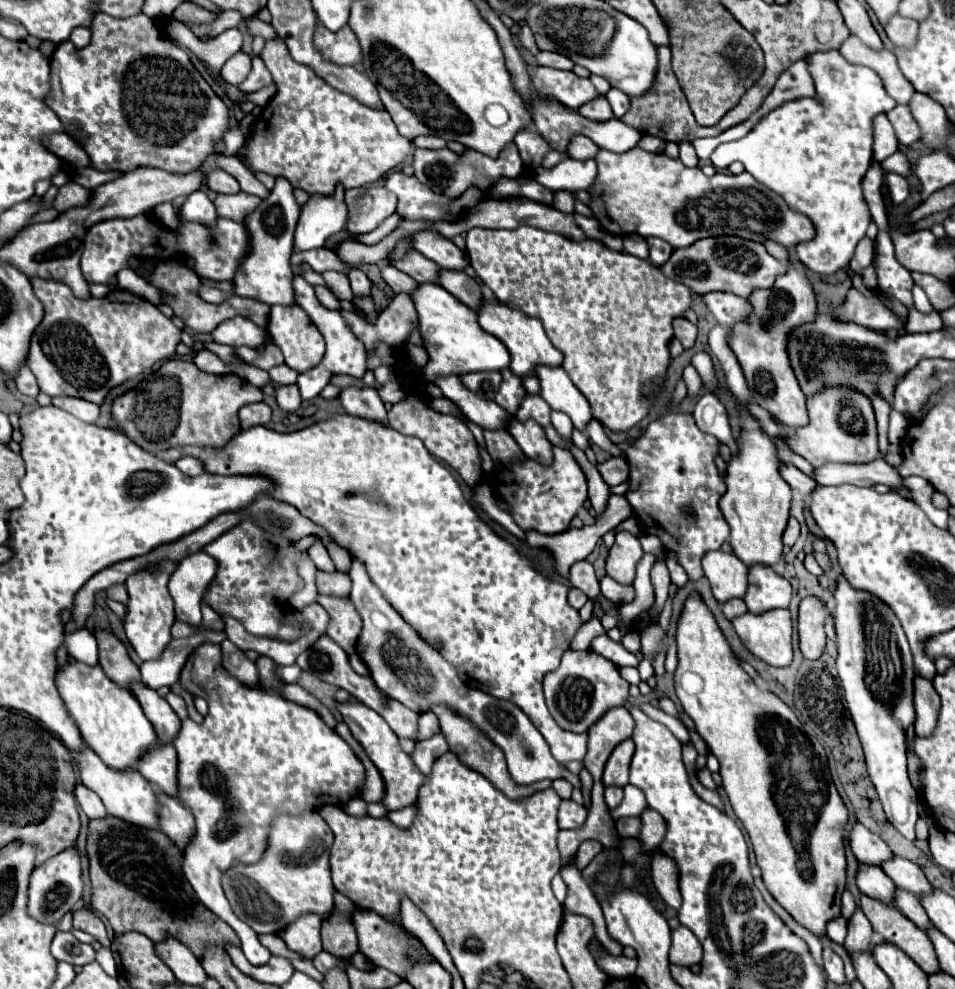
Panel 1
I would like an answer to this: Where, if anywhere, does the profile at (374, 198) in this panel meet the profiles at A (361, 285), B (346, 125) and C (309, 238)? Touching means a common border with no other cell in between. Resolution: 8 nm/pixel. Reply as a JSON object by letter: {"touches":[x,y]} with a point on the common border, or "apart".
{"A":"apart","B":{"touches":[359,186]},"C":{"touches":[346,208]}}

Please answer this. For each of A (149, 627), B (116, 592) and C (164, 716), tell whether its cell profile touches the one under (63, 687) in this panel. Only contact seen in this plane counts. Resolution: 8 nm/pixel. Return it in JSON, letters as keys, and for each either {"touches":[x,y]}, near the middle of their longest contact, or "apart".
{"A":"apart","B":"apart","C":{"touches":[144,714]}}

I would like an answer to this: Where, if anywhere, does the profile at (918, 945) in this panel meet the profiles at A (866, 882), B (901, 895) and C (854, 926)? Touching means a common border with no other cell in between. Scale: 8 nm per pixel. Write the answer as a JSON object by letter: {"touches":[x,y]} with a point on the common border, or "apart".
{"A":{"touches":[877,899]},"B":{"touches":[908,918]},"C":{"touches":[867,919]}}

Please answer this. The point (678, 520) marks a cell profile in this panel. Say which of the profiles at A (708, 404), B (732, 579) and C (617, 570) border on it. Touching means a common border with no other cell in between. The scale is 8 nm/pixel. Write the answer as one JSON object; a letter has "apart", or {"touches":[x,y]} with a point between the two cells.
{"A":{"touches":[705,431]},"B":{"touches":[702,557]},"C":{"touches":[636,568]}}

